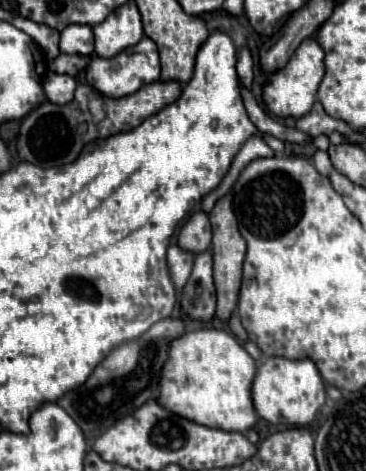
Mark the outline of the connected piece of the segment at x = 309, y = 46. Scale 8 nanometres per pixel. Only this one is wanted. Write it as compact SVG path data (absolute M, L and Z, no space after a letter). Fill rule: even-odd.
M305 38L297 52L293 52L289 64L285 64L285 68L281 68L281 72L273 72L273 76L267 76L267 82L263 84L263 102L267 106L267 110L271 114L275 114L277 118L301 118L305 116L313 102L315 102L315 94L317 94L317 86L325 74L323 68L323 50L317 44L315 38Z

